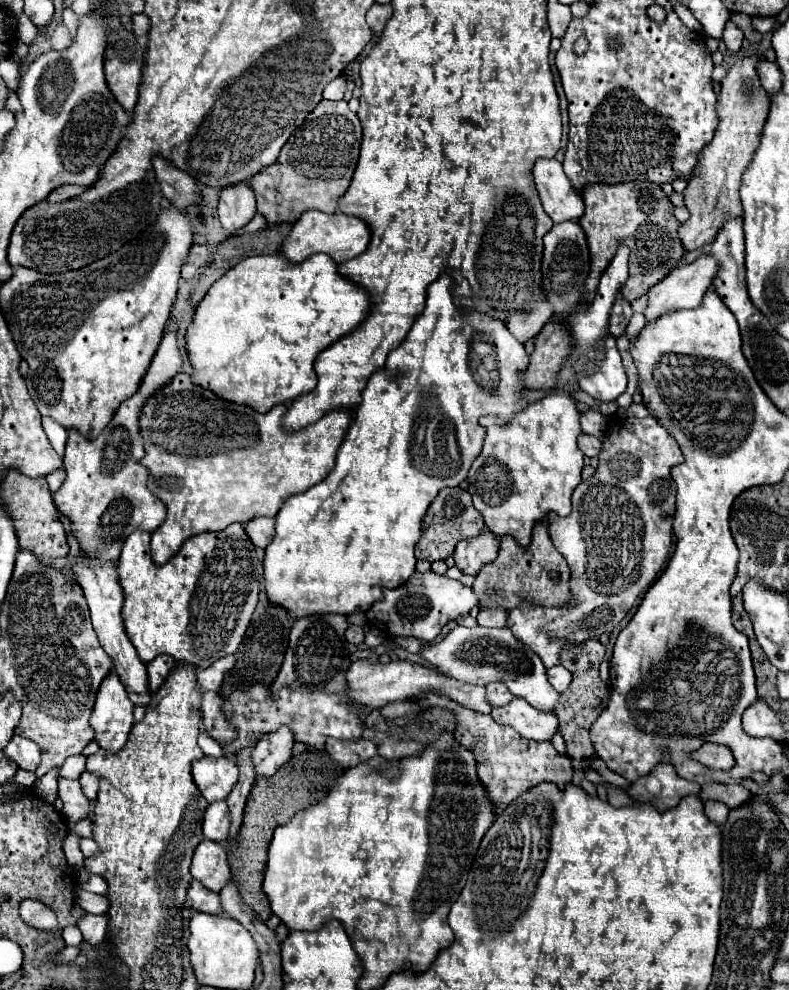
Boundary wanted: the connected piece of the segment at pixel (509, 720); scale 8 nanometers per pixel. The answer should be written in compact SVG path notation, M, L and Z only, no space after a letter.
M517 697L503 707L493 707L491 717L501 725L513 727L521 737L533 741L551 741L557 731L557 715L551 711L539 711Z

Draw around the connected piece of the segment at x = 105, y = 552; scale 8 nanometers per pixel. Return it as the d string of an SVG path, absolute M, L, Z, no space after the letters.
M171 329L163 335L139 391L121 403L113 421L101 431L101 435L95 441L89 441L81 433L69 431L63 455L67 479L63 487L53 495L53 501L59 513L71 521L71 533L79 541L81 553L85 557L89 555L89 559L115 563L131 531L143 529L153 533L165 521L165 505L147 489L149 473L139 463L141 455L145 455L145 449L137 429L137 415L141 411L141 403L145 403L149 395L155 395L157 389L161 389L165 383L169 383L169 379L173 379L173 375L181 371L181 363L183 355L177 347L175 329Z

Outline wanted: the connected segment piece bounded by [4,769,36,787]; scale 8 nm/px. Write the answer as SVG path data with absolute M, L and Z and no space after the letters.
M18 769L15 776L4 784L17 783L22 786L31 787L36 781L36 775L34 772Z

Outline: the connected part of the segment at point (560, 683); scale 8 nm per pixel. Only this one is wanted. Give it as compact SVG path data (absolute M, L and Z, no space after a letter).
M557 665L553 669L547 669L547 675L549 675L549 683L553 685L553 689L557 693L563 693L569 687L569 683L571 683L569 671L565 671L565 667L561 667L561 665Z

